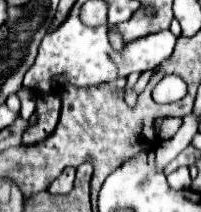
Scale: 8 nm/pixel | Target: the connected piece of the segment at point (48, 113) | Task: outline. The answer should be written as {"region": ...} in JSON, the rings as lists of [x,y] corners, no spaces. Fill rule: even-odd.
{"region":[[[51,94],[51,96],[39,96],[37,98],[37,114],[39,120],[35,126],[27,128],[23,134],[23,144],[35,144],[43,138],[47,138],[59,120],[59,110],[61,110],[61,98]]]}

